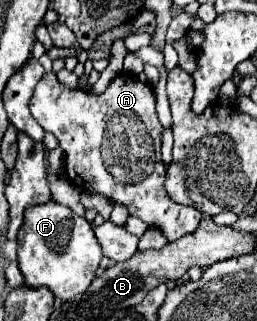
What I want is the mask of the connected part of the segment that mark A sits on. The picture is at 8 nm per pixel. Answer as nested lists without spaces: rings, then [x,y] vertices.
[[[50,71],[50,73],[44,73],[44,77],[38,81],[34,95],[30,99],[32,117],[40,123],[44,131],[54,133],[56,139],[60,141],[60,149],[66,153],[64,171],[68,179],[74,185],[78,185],[78,189],[86,193],[100,193],[110,201],[124,205],[130,215],[142,219],[148,227],[160,229],[168,241],[176,241],[198,227],[202,213],[198,213],[198,209],[194,207],[174,203],[164,189],[166,167],[160,155],[162,125],[158,121],[154,107],[156,107],[156,95],[152,85],[142,83],[136,75],[126,71],[116,75],[102,95],[90,95],[80,89],[70,91],[64,85],[60,85],[60,81],[56,79],[56,73]]]

